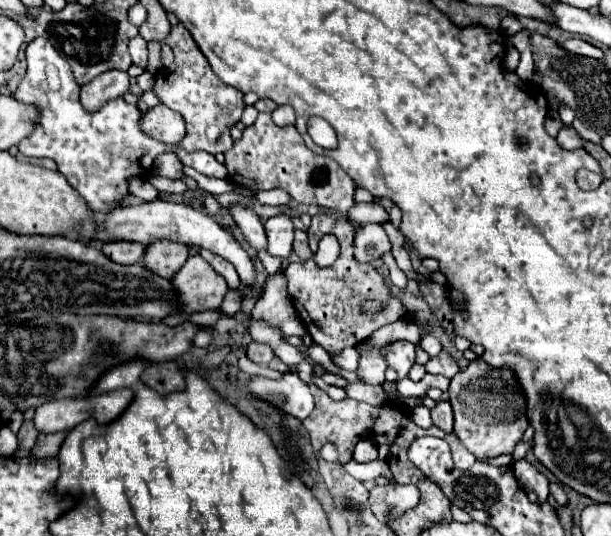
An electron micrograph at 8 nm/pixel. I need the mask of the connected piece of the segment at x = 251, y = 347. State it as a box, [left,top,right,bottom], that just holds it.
[245,343,273,365]

